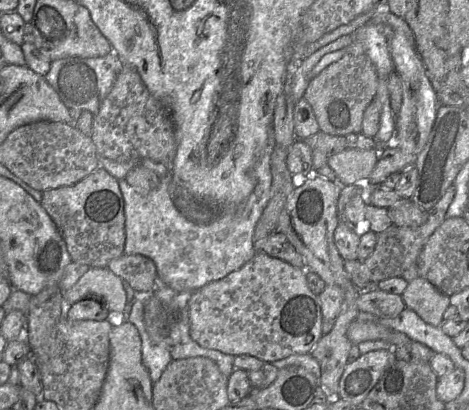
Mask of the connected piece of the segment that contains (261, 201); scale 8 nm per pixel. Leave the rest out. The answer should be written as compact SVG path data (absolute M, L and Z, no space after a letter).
M271 134L271 140L266 145L264 151L262 152L261 156L259 157L258 161L256 162L256 165L254 168L254 176L255 176L256 183L255 183L255 187L254 187L252 193L248 196L248 198L242 204L240 204L239 206L235 207L234 209L232 209L230 211L223 212L223 213L219 214L218 216L216 216L214 218L214 220L212 220L210 223L206 223L206 224L195 224L193 222L190 222L189 220L184 218L179 213L179 211L177 210L177 208L175 207L175 204L174 204L174 196L172 193L172 182L171 182L170 177L164 177L163 179L161 179L161 182L158 185L158 187L156 189L152 190L151 192L149 192L147 195L140 195L139 193L137 193L133 189L133 187L131 185L129 185L129 183L126 181L125 178L118 180L121 194L122 194L123 200L124 200L124 213L125 213L124 254L126 254L126 255L143 255L143 256L150 258L151 260L153 260L153 262L155 263L156 268L157 268L159 282L162 284L162 286L167 286L167 287L175 290L176 292L179 292L179 293L192 294L193 292L199 290L200 288L207 285L208 283L220 280L220 279L224 278L225 276L227 276L232 271L239 269L247 261L252 259L257 252L256 248L254 246L253 235L254 235L254 230L255 230L256 224L257 224L262 212L264 211L266 205L268 204L268 201L271 196L272 177L271 177L270 158L271 158L271 154L273 152L273 149L274 149L274 144L272 142L272 134Z

